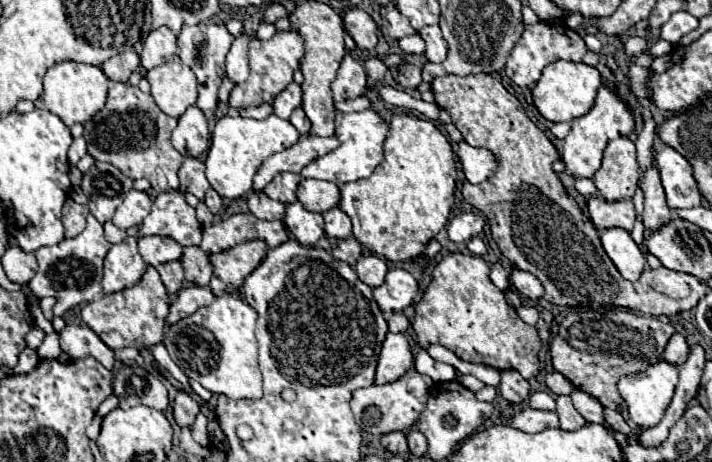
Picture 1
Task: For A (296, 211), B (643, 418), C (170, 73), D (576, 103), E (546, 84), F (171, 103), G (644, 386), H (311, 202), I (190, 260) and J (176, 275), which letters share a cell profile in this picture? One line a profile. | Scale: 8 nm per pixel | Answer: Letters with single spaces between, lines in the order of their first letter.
A
B G
C F
D E
H
I
J

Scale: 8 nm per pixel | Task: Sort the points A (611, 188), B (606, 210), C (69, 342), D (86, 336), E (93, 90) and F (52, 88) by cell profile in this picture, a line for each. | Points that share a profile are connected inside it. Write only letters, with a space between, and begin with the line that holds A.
A
B
C D
E F

